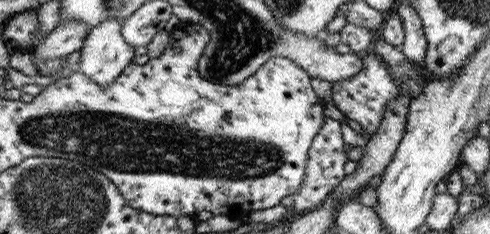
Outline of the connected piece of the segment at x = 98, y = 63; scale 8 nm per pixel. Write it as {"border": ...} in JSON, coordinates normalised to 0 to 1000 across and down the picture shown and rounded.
{"border":[[[212,77],[180,132],[159,218],[159,308],[204,372],[237,338],[273,244],[276,205],[245,158],[247,111],[241,77]]]}

